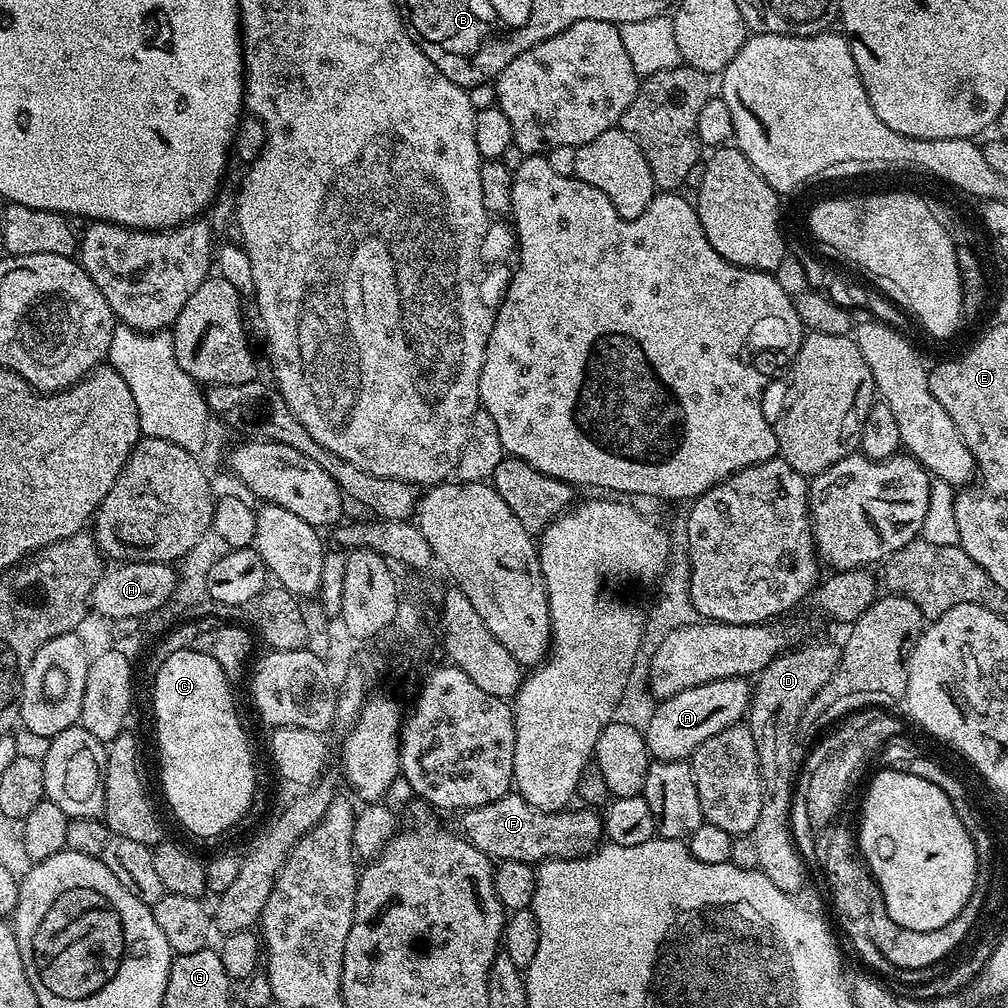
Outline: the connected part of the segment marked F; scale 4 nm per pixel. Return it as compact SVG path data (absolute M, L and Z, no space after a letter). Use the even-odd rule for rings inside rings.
M513 790L486 806L467 809L461 815L464 817L460 820L461 829L459 828L459 831L465 840L478 846L478 850L482 850L496 862L517 860L536 866L545 860L574 860L578 856L586 856L589 852L596 851L604 836L604 822L601 813L588 806L580 806L577 809L577 812L572 812L573 810L543 812L530 806L530 802L523 800L519 792Z

